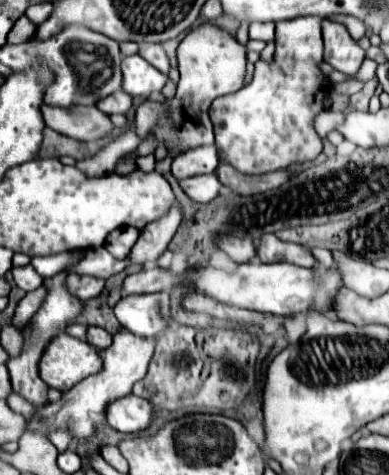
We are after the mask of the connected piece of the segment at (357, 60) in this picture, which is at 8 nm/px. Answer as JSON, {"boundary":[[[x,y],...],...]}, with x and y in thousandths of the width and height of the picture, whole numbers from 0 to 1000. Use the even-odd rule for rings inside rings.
{"boundary":[[[843,40],[828,48],[828,78],[833,128],[884,158],[910,158],[936,128],[936,103],[895,74],[874,48],[853,48]]]}

